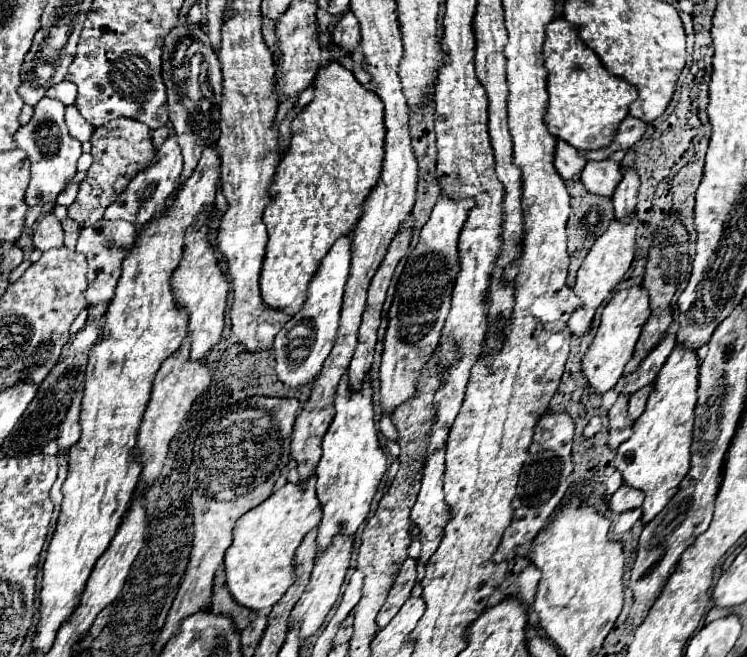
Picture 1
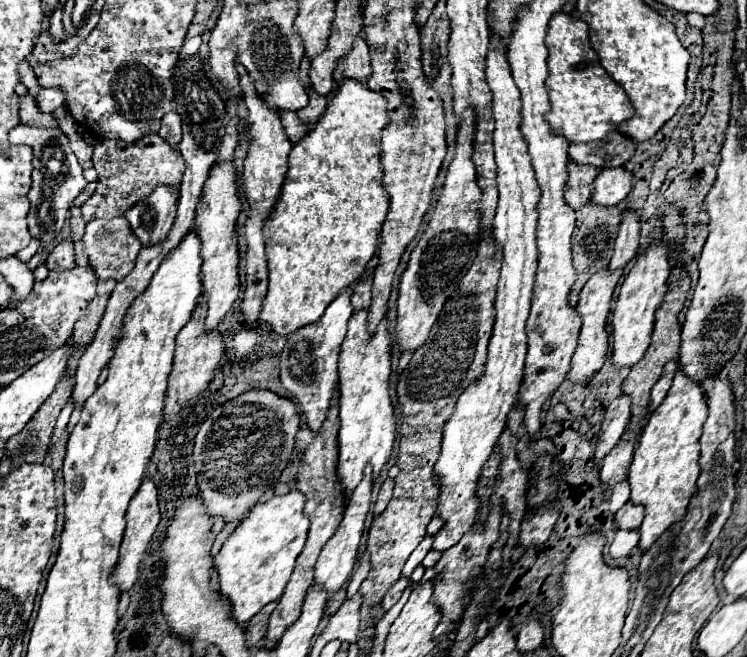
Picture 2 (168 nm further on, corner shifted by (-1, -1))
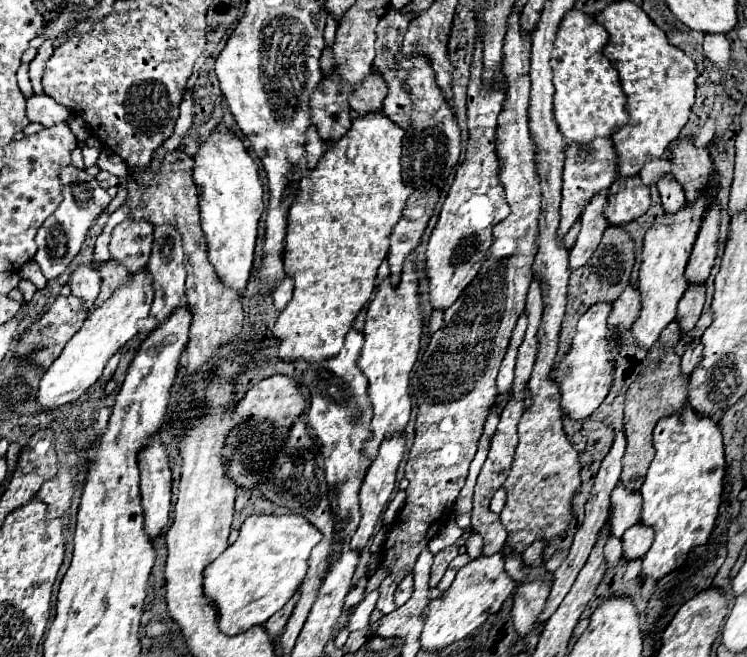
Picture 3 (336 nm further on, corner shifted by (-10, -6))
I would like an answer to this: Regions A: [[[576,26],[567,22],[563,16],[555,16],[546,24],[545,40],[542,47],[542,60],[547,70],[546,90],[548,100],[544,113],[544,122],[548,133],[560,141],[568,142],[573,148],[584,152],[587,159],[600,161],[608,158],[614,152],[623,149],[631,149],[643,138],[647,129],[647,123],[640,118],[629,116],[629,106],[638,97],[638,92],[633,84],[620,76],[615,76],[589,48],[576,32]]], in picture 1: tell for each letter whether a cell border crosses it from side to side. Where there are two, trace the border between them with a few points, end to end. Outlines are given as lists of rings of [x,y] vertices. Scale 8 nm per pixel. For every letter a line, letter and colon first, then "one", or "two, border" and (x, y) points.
A: two, border (628, 116), (619, 124), (615, 135), (607, 146), (584, 152)

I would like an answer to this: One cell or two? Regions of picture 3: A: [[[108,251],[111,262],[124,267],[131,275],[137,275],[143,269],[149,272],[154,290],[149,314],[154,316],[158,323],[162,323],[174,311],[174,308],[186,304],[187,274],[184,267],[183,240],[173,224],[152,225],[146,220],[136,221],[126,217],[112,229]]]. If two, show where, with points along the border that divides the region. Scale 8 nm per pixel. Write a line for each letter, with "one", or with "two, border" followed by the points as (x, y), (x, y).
A: two, border (153, 225), (152, 246), (149, 258), (144, 266), (145, 268)

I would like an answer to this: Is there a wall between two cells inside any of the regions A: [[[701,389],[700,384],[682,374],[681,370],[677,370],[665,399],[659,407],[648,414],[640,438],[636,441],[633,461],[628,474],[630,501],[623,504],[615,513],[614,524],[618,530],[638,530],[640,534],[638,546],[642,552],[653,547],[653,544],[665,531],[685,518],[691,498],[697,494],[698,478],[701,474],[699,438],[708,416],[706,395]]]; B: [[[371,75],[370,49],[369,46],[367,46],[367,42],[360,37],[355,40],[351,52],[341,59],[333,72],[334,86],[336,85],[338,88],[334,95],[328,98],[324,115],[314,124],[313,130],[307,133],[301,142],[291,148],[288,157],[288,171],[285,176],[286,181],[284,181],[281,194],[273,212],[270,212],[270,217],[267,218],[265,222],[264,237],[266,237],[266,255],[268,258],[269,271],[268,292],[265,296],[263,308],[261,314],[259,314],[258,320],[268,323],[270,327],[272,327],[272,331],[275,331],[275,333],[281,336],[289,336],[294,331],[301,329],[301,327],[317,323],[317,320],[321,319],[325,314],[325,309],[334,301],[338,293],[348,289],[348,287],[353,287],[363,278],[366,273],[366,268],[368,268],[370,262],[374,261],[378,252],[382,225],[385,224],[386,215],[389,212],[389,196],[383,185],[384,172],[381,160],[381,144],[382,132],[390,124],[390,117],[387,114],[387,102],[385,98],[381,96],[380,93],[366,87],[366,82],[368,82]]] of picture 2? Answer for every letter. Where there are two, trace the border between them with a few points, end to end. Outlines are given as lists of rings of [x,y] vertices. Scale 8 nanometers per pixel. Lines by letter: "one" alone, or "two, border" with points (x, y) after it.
A: two, border (630, 502), (639, 504), (643, 508), (643, 517), (638, 529)
B: two, border (365, 84), (352, 78), (347, 78), (338, 86)

